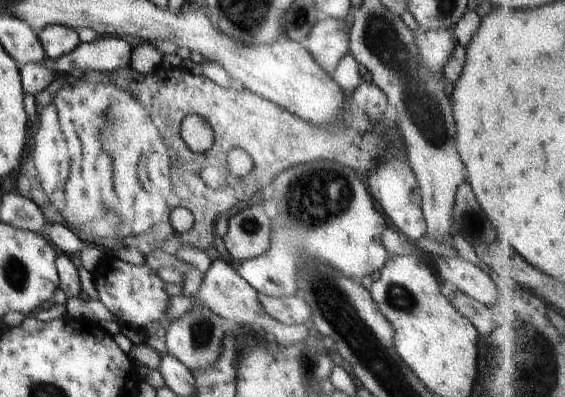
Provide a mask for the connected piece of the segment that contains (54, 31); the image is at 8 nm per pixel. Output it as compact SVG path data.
M64 25L46 26L37 35L42 48L45 48L46 56L54 60L72 52L81 43L78 33L73 28Z

